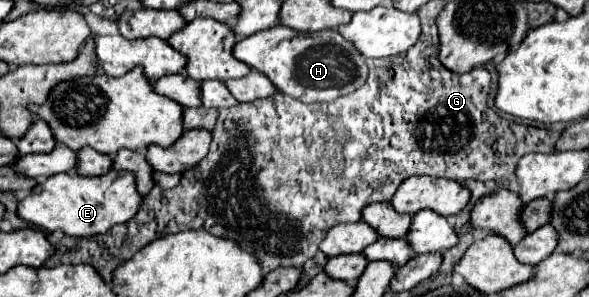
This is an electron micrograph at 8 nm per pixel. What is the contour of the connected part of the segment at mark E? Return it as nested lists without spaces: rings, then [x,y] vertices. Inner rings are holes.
[[[110,170],[104,176],[80,176],[74,172],[50,176],[18,204],[20,218],[28,220],[40,230],[62,230],[66,236],[104,234],[116,224],[126,224],[140,210],[142,196],[136,190],[136,176],[126,170]]]

